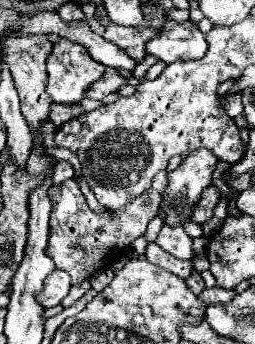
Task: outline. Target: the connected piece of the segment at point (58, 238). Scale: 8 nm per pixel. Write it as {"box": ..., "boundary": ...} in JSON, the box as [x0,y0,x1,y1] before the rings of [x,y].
{"box":[46,180,162,284],"boundary":[[[74,180],[52,186],[50,200],[54,210],[50,214],[50,240],[46,254],[54,260],[56,268],[70,274],[72,284],[80,284],[82,280],[92,278],[98,270],[112,264],[126,246],[130,246],[138,236],[146,232],[148,222],[154,218],[162,204],[162,196],[150,188],[150,192],[144,192],[138,196],[138,200],[130,202],[122,210],[116,210],[112,216],[98,216],[88,208],[84,194]]]}

